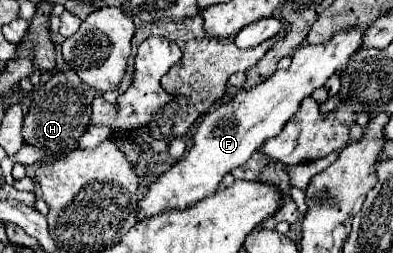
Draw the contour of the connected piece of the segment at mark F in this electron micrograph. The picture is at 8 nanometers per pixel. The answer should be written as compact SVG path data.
M351 26L343 32L337 32L331 40L311 46L301 46L291 60L289 70L277 70L263 84L253 90L239 90L235 96L213 106L207 114L199 118L197 132L193 136L193 148L183 156L169 172L165 172L139 202L139 220L169 212L185 210L187 206L203 200L205 196L215 194L217 184L233 168L245 164L253 152L257 152L265 140L277 136L287 120L299 110L303 98L311 96L313 90L321 88L329 76L341 70L349 56L359 50L361 40L367 32L367 26Z

